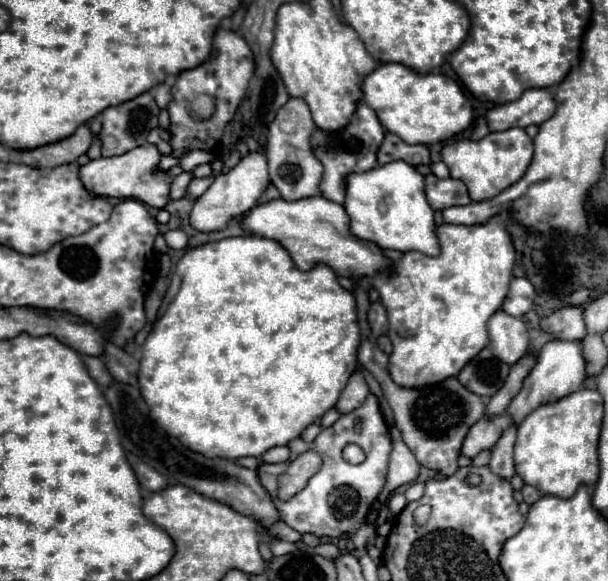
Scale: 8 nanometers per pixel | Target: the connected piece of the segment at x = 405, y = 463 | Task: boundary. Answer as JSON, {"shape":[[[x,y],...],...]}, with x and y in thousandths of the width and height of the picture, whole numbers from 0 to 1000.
{"shape":[[[643,735],[643,756],[646,756],[646,780],[640,790],[640,818],[637,818],[637,831],[623,852],[623,862],[633,866],[640,859],[640,852],[666,831],[679,831],[689,818],[689,797],[683,790],[683,783],[673,776],[673,769],[663,762],[660,756],[660,742],[653,742],[653,735]]]}

